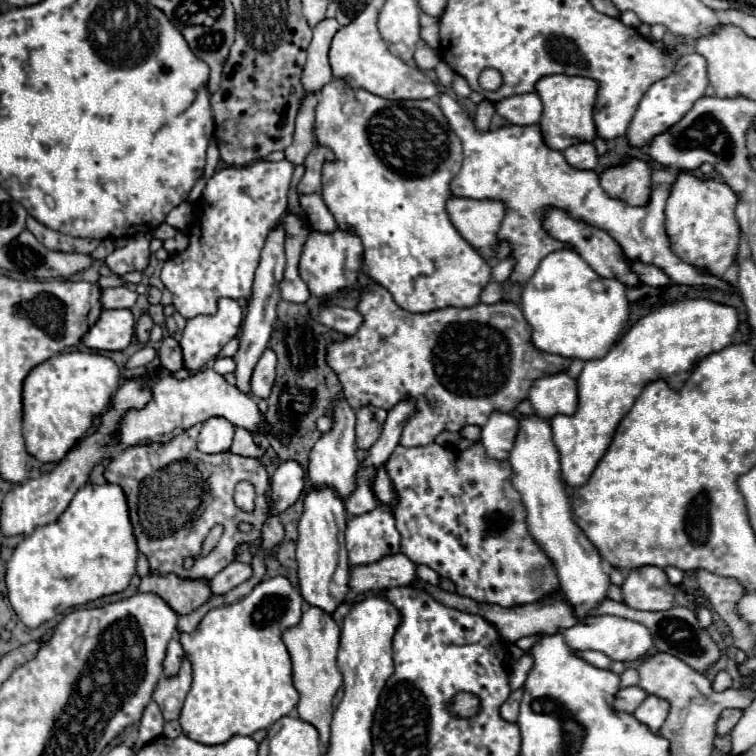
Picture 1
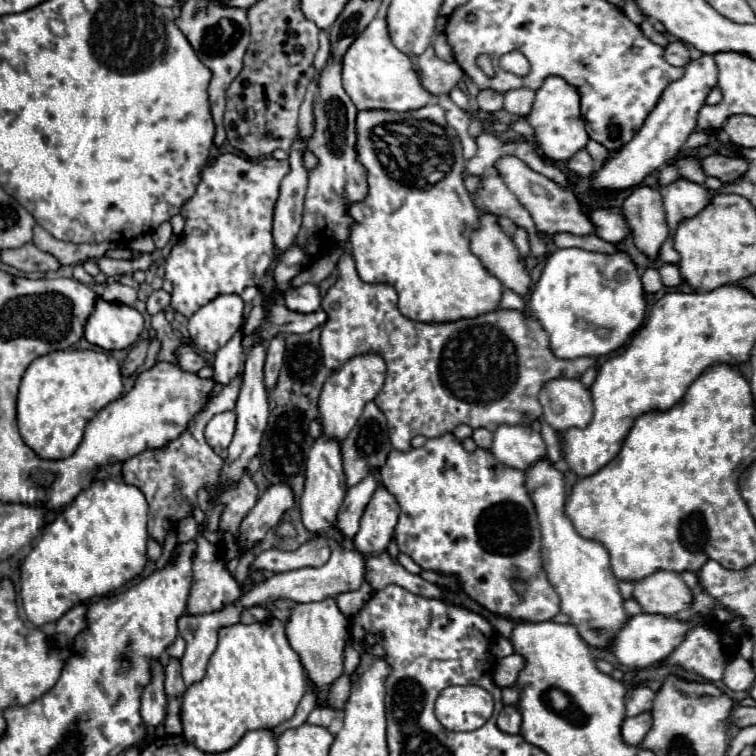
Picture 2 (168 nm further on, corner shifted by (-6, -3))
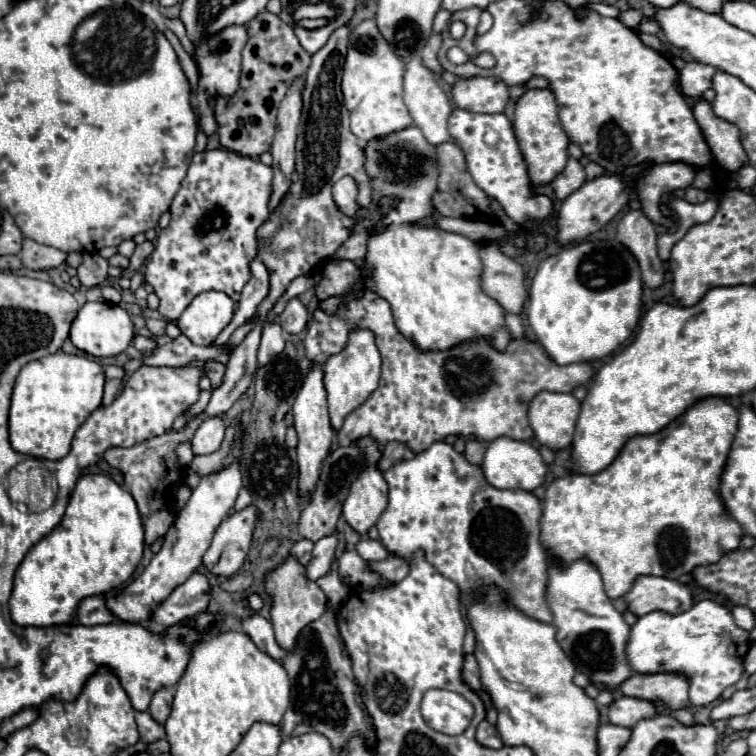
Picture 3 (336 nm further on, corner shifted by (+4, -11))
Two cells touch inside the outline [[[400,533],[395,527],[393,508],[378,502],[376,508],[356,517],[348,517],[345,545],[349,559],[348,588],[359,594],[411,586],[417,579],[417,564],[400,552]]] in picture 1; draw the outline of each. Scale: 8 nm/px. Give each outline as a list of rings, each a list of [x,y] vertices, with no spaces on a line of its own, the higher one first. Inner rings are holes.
[[[378,502],[368,513],[348,517],[345,545],[349,565],[376,563],[382,557],[399,553],[400,539],[393,508],[388,505]]]
[[[393,553],[376,563],[350,566],[348,588],[359,594],[411,586],[416,576],[417,564],[404,553]]]

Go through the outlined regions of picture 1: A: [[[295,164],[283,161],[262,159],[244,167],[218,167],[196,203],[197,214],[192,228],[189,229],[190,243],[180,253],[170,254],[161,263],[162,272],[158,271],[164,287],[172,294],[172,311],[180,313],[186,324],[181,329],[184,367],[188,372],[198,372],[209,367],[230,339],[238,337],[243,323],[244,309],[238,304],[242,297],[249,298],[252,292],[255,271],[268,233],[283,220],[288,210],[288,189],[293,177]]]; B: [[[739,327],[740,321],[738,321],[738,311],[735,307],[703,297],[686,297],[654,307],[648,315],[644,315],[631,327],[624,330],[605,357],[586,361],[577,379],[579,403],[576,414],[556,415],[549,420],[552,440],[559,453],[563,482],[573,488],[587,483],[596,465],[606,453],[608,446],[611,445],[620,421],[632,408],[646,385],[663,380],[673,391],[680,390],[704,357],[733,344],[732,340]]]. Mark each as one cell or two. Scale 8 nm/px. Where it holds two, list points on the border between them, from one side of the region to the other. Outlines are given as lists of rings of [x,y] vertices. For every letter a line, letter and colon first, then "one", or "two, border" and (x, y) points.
A: two, border (237, 300), (222, 297), (216, 303), (216, 309), (212, 314), (197, 314), (184, 321)
B: one

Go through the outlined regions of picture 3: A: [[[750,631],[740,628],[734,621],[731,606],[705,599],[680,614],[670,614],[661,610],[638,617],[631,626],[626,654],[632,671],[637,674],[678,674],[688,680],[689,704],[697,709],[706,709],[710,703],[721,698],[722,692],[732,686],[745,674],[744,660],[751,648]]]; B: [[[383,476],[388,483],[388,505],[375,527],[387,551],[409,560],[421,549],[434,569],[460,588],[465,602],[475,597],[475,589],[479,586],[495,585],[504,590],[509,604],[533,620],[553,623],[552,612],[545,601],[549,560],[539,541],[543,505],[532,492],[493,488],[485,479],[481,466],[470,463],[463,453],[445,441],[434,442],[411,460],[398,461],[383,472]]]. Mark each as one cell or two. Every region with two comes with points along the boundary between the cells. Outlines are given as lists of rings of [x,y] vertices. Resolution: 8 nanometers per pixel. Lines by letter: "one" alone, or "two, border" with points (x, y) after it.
A: one
B: one

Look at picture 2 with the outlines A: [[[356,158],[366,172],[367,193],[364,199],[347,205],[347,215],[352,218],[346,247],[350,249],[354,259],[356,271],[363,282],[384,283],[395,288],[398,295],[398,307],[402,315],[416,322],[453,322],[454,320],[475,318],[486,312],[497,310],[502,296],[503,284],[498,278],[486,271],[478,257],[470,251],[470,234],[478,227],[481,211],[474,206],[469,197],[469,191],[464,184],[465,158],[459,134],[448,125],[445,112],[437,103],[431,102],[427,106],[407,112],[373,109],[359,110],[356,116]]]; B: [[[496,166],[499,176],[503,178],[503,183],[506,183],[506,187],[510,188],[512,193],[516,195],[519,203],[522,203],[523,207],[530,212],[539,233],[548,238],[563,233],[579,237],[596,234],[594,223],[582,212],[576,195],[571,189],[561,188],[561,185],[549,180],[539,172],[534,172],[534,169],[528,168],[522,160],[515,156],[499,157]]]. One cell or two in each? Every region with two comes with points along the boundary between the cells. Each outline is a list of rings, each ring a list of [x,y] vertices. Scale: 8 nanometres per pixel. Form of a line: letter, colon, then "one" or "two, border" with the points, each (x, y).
A: one
B: one

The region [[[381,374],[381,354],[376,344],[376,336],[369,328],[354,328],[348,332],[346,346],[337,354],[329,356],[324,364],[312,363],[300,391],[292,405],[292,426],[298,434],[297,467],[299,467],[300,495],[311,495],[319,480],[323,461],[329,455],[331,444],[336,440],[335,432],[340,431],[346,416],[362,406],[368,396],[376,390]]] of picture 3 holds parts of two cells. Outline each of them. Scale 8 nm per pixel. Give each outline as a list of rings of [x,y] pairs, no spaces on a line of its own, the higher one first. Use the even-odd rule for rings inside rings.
[[[354,328],[348,332],[344,349],[329,356],[321,367],[325,373],[324,384],[332,429],[340,431],[346,416],[362,406],[378,386],[381,374],[381,354],[377,348],[374,332],[369,328]]]
[[[312,363],[300,391],[292,405],[292,426],[298,434],[297,467],[299,467],[300,495],[311,495],[319,480],[323,461],[329,455],[331,444],[336,440],[330,422],[327,391],[324,384],[325,373],[321,365]]]

